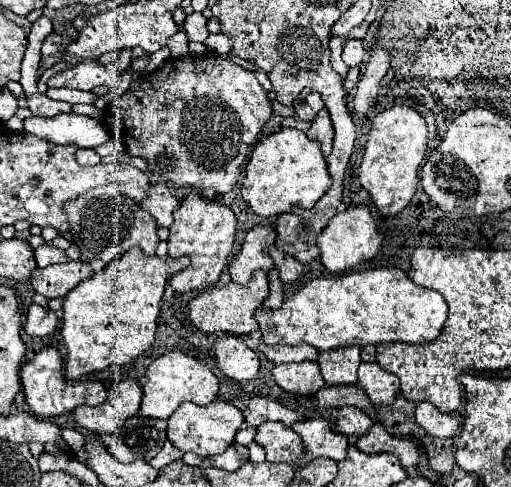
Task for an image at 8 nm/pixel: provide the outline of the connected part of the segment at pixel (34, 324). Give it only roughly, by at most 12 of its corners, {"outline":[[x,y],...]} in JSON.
{"outline":[[32,303],[24,331],[44,337],[56,329],[58,317],[52,309]]}

